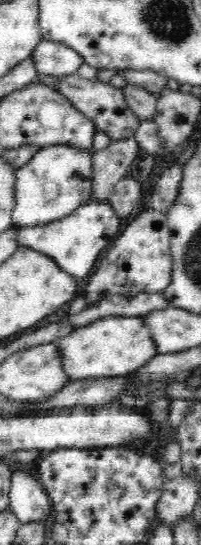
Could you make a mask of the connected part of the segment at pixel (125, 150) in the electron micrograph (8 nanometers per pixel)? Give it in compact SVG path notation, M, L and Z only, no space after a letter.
M133 139L110 140L107 147L97 150L92 158L93 189L92 200L107 203L112 191L126 177L128 167L136 159L137 142Z

